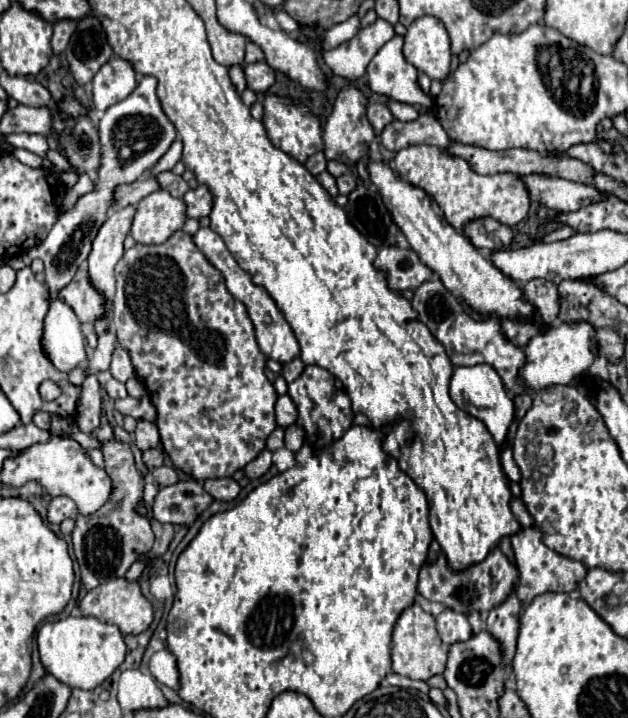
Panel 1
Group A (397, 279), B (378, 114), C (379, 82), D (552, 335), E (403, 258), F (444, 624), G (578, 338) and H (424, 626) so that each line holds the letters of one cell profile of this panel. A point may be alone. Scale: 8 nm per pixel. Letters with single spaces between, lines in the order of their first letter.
A E
B
C
D G
F
H

